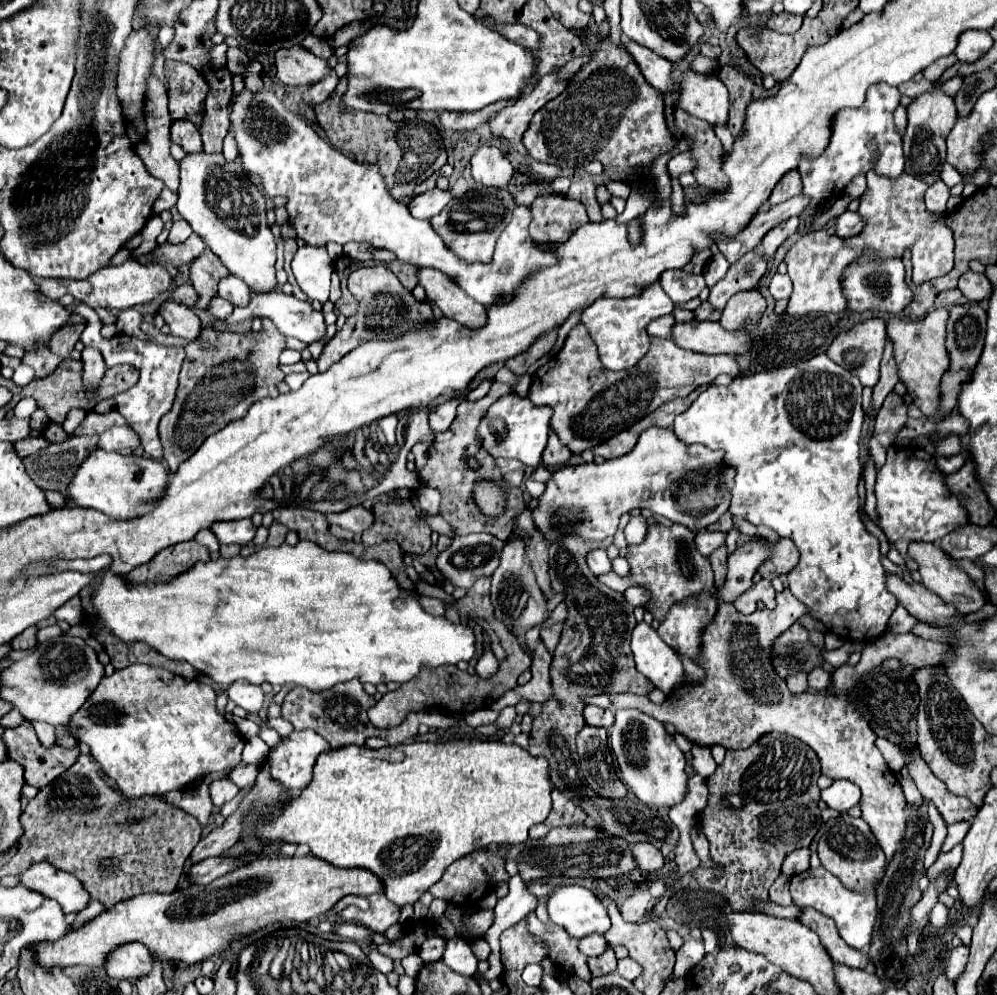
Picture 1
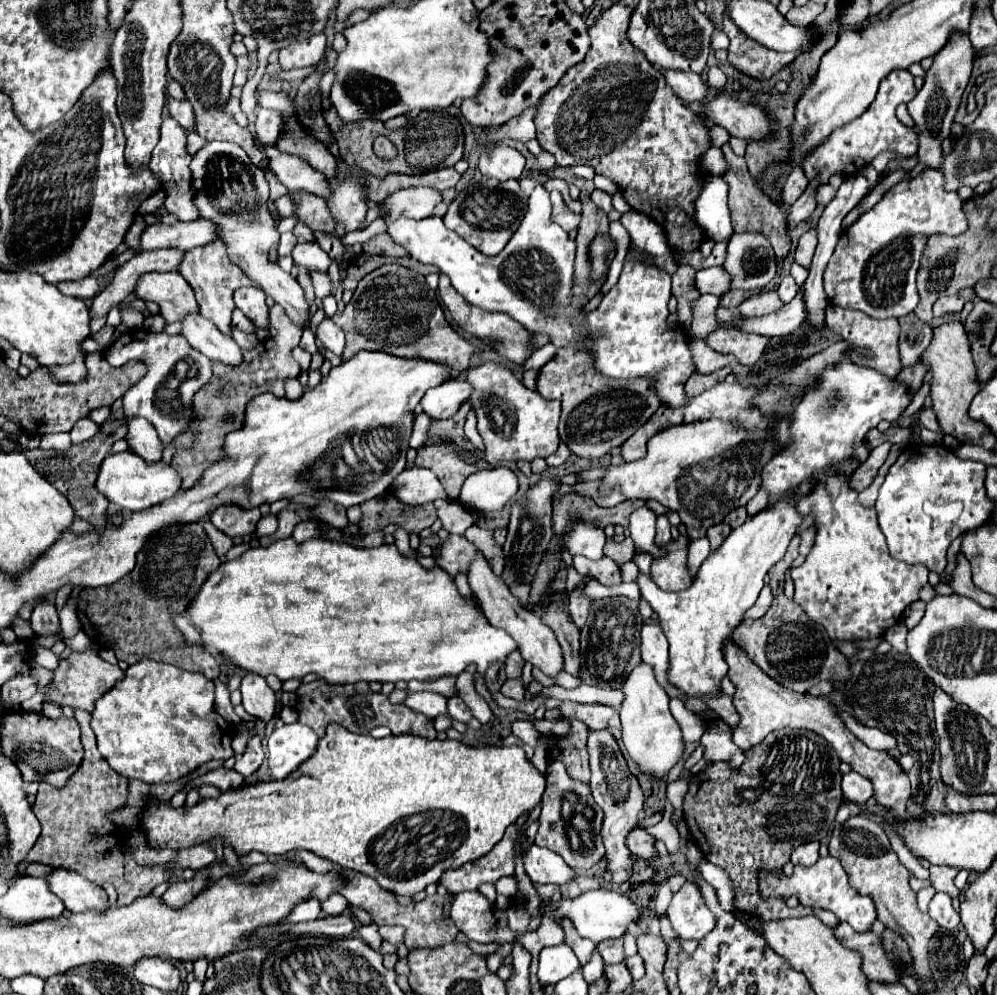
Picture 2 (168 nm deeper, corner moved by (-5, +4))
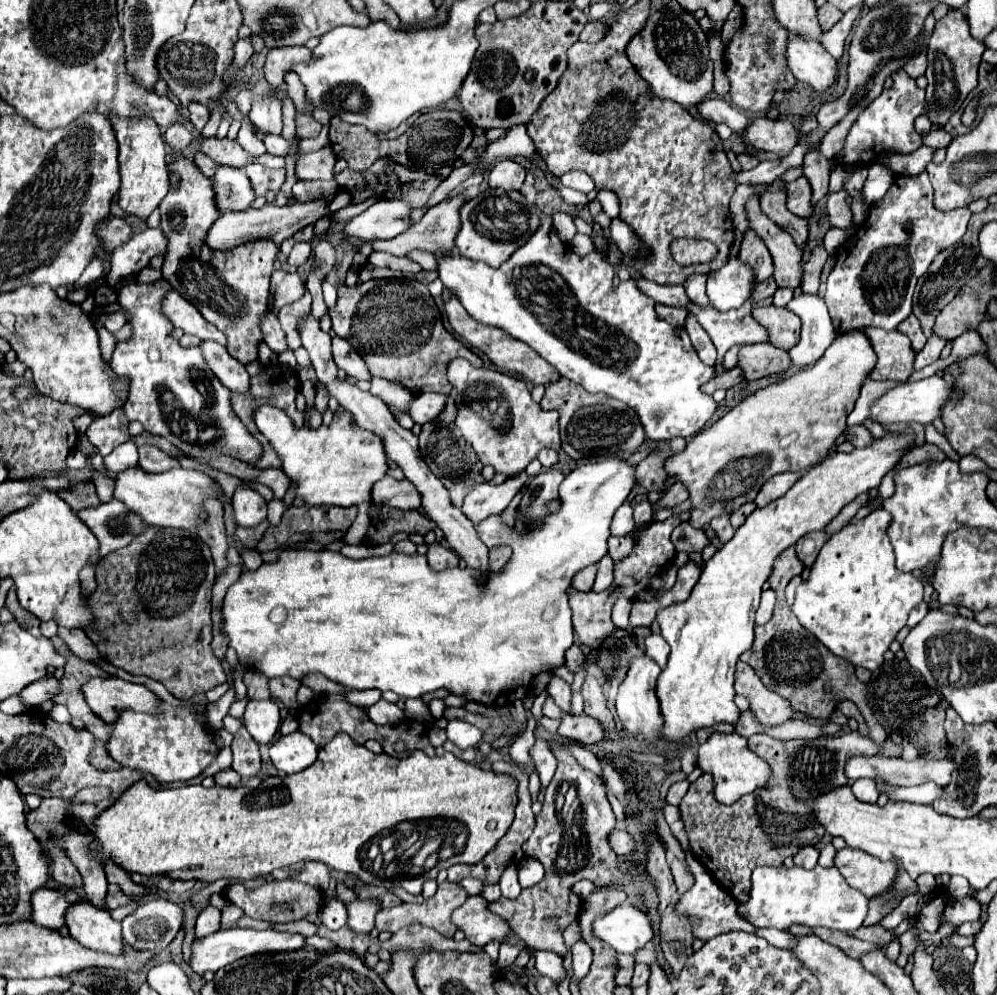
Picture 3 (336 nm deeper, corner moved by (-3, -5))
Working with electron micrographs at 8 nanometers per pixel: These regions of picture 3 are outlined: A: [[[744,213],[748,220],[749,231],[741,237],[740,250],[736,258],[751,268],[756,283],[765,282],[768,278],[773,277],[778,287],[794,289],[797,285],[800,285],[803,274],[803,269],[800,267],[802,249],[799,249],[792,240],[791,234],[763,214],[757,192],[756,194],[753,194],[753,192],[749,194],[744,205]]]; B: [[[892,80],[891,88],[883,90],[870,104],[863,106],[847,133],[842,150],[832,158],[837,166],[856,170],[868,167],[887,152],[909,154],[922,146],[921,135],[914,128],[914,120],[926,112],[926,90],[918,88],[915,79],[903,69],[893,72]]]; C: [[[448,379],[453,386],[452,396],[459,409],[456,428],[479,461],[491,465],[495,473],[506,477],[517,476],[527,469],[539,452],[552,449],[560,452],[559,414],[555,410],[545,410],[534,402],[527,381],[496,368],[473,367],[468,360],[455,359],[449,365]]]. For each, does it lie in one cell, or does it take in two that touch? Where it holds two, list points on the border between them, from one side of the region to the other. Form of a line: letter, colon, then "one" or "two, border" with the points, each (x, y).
A: two, border (749, 230), (758, 235), (766, 245), (773, 262), (772, 276)
B: one
C: one

